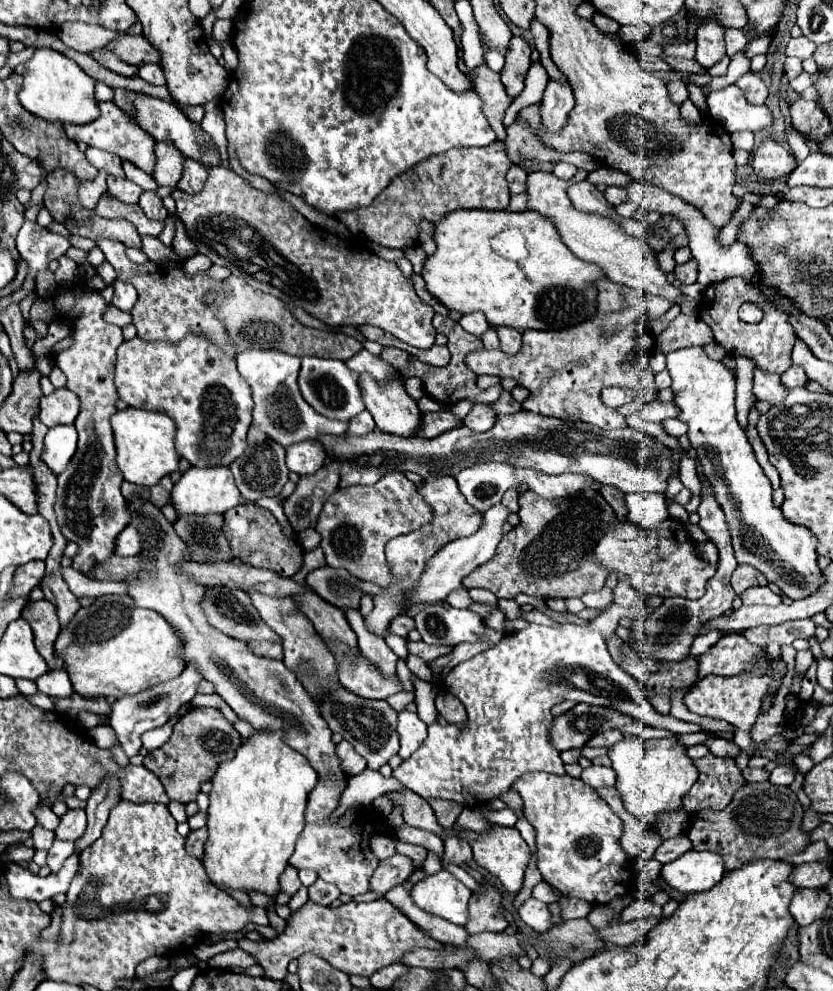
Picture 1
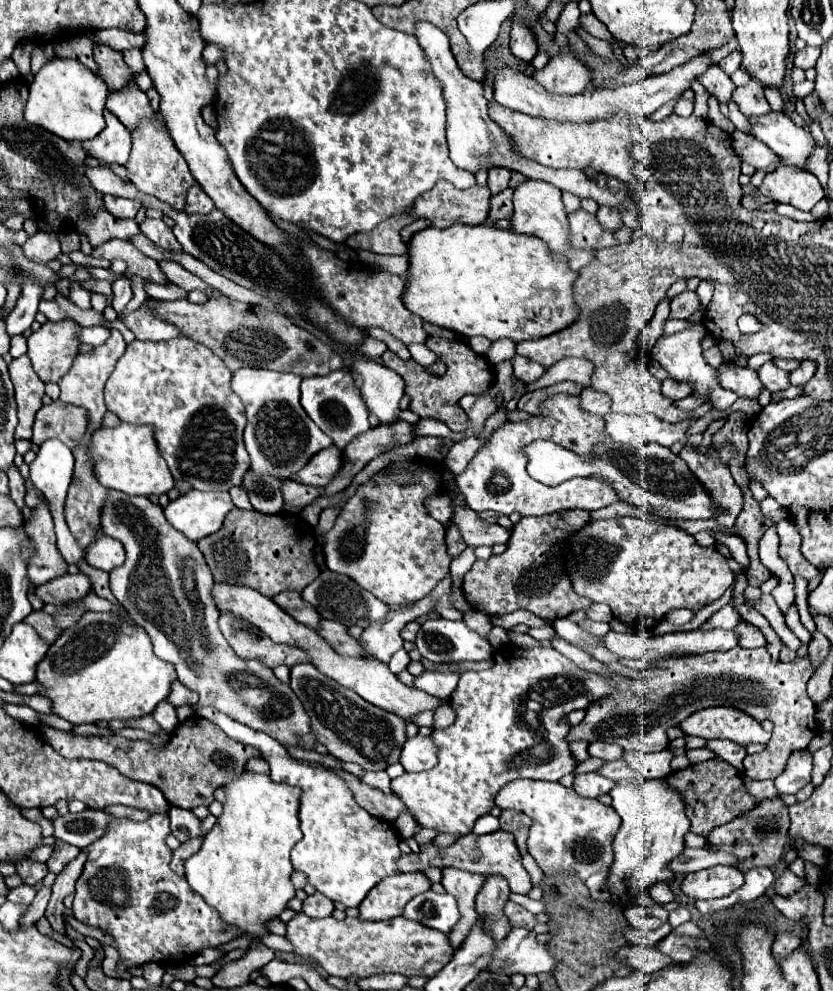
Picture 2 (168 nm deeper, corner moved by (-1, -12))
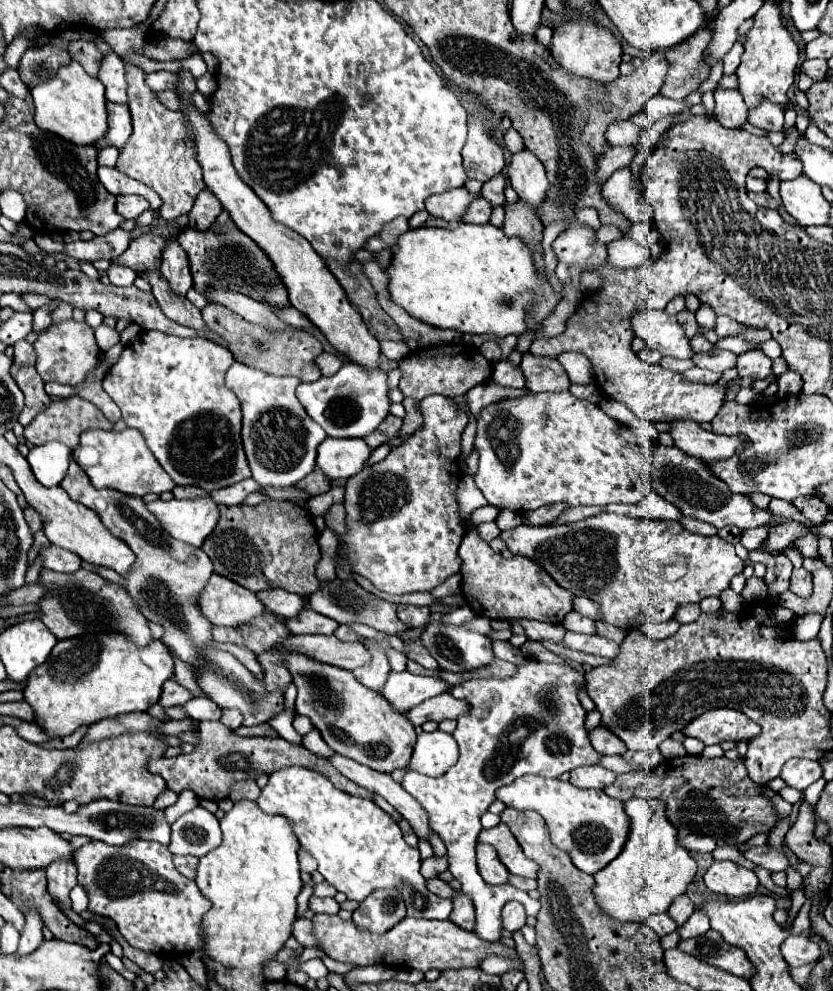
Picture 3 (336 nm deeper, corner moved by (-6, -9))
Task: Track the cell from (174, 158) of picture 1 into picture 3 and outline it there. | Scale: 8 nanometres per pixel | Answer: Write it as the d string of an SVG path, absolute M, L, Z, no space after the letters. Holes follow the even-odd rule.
M127 64L129 72L129 110L133 118L133 134L125 148L119 150L117 168L147 184L163 198L159 216L173 220L181 214L189 214L197 194L205 188L201 166L195 160L195 148L191 134L183 122L183 114L165 108L157 102L153 92L145 86L145 72L133 64Z

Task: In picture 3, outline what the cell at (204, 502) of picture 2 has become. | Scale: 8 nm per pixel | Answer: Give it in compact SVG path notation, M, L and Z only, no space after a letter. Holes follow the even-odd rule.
M211 498L195 500L157 500L147 504L149 510L165 524L171 536L191 546L201 546L219 522L219 504Z

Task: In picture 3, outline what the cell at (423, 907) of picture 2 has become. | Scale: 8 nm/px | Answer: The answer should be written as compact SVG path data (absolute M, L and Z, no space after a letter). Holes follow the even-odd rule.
M289 766L273 772L269 776L267 786L261 790L261 796L257 798L257 804L263 812L269 814L283 814L289 820L293 820L293 832L297 834L299 844L317 860L319 872L323 878L337 888L337 892L343 892L349 900L365 900L373 890L380 888L399 888L407 906L407 916L413 918L431 918L431 920L447 920L453 904L451 900L445 900L425 888L425 878L420 873L421 857L417 848L411 848L399 830L399 826L391 820L389 814L385 814L375 802L363 800L357 796L349 796L347 792L337 790L329 778L323 774L317 774L315 770L301 768L301 766Z

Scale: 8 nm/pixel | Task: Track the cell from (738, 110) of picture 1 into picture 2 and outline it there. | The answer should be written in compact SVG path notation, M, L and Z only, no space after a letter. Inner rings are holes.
M768 113L764 117L754 117L752 135L766 143L782 161L782 165L790 165L802 171L806 169L806 161L812 155L814 139L802 127L796 127L788 115Z

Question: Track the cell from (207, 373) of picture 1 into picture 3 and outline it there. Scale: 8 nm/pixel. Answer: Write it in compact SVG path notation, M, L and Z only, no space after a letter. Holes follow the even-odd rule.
M147 330L123 348L119 360L105 376L103 388L121 408L121 418L129 428L137 428L145 436L147 446L175 484L193 484L213 492L251 476L241 442L241 402L225 386L225 370L233 362L231 352L211 340L179 338L159 330Z

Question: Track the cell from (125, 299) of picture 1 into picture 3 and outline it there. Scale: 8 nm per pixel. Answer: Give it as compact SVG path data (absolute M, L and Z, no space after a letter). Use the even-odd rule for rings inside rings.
M115 264L109 266L107 274L109 274L111 284L115 284L115 286L131 286L135 282L135 278L137 278L137 274L131 268L127 268L127 266L115 266Z

